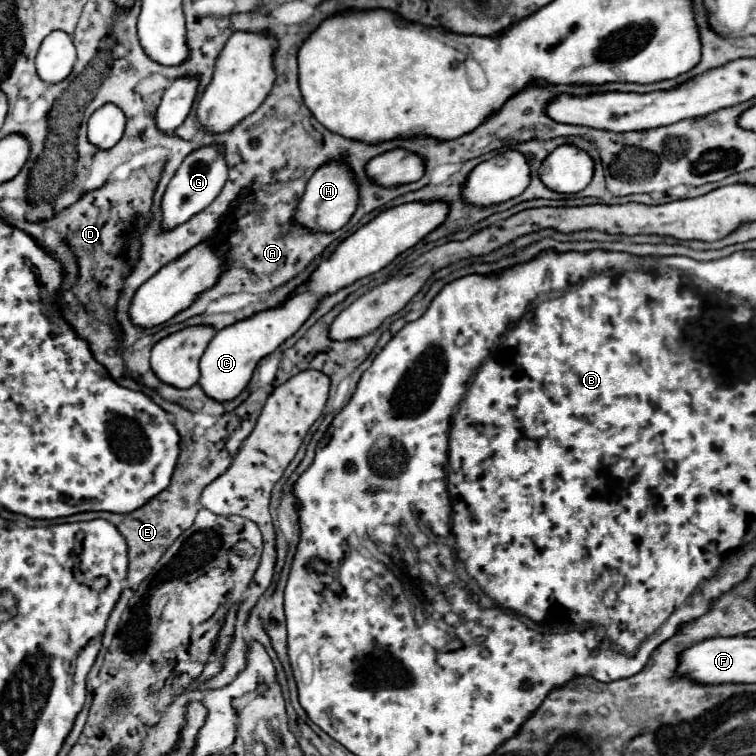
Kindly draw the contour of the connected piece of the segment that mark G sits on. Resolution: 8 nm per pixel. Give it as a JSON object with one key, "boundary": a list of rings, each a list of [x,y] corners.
{"boundary":[[[217,145],[201,147],[201,149],[193,151],[191,155],[187,155],[185,161],[181,163],[181,167],[177,169],[177,173],[173,175],[173,179],[169,181],[167,191],[161,199],[163,221],[159,223],[159,227],[163,231],[171,231],[177,225],[189,221],[195,213],[203,211],[221,193],[221,187],[225,185],[225,179],[227,179],[227,167],[225,167],[221,147],[217,147]]]}

